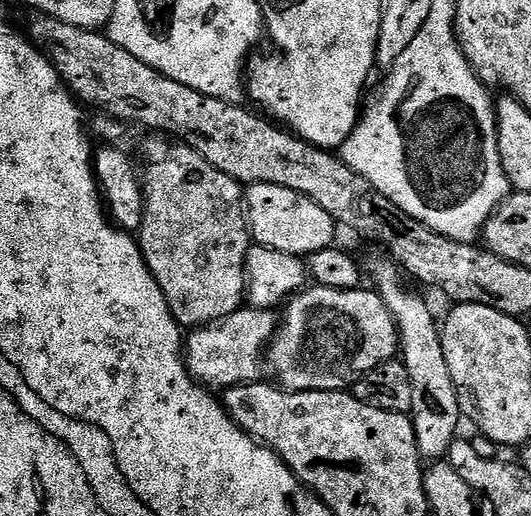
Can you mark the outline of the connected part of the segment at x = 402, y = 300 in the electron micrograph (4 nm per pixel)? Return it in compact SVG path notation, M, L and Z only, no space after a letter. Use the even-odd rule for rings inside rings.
M384 259L376 263L374 288L399 328L401 360L409 371L409 380L413 382L413 407L409 416L414 423L420 456L427 461L442 460L458 436L461 414L457 391L453 387L453 375L449 375L449 363L445 363L437 317L435 321L430 307L417 294L406 293L399 286L399 277L401 270L394 261Z

